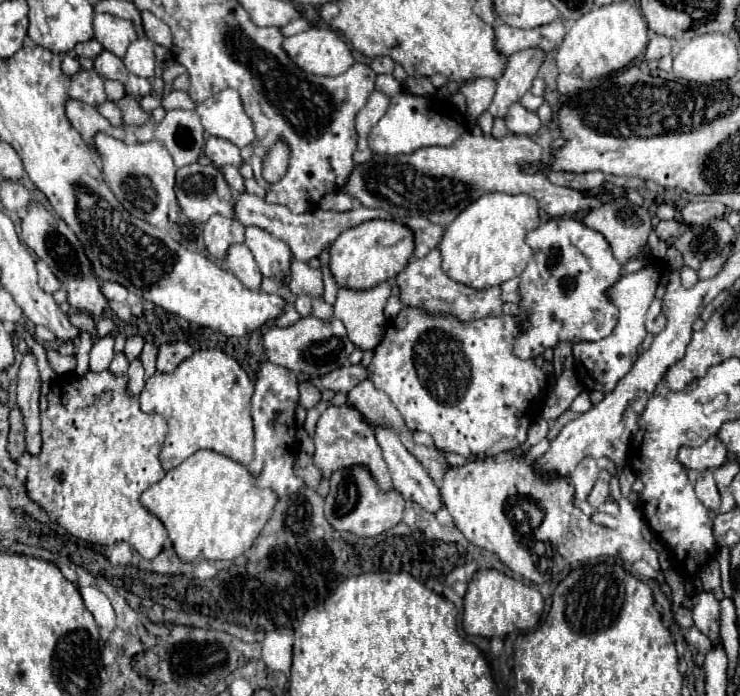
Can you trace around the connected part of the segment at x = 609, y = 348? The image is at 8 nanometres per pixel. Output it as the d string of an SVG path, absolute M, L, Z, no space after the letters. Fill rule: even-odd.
M651 261L643 269L621 277L607 291L609 301L619 309L619 323L617 323L615 331L607 339L603 339L603 341L595 341L595 343L577 341L577 343L573 343L573 357L575 357L575 361L579 361L587 369L587 373L595 381L595 389L597 391L611 393L613 387L617 385L617 381L625 373L629 373L629 369L637 361L637 357L639 357L639 345L643 343L643 339L647 335L647 331L645 331L645 313L647 313L651 301L655 299L655 289L659 285L661 271L663 269L659 267L659 263Z

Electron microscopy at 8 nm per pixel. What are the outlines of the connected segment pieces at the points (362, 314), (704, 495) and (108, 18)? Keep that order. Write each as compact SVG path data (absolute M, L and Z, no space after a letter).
M387 281L371 287L371 289L345 289L341 287L337 291L337 299L333 303L333 313L337 319L343 321L347 333L349 333L349 339L353 341L353 345L357 345L359 349L367 351L367 349L375 349L381 341L381 337L385 335L385 317L383 317L383 309L385 309L385 303L391 295L391 285Z
M707 469L707 471L701 471L697 481L695 481L695 493L697 497L703 501L703 505L711 511L719 511L719 505L721 505L721 495L717 491L717 485L715 485L715 479L713 479L713 469Z
M109 13L95 15L93 27L95 27L95 39L117 57L123 57L127 53L127 47L137 39L131 21Z

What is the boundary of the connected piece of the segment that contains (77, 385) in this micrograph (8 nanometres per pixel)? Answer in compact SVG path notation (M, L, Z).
M87 369L87 373L83 377L71 373L71 375L63 375L63 377L57 377L51 385L51 391L49 391L49 407L47 411L41 411L41 441L43 441L43 447L41 447L41 453L39 455L31 455L25 451L25 447L21 445L21 411L19 409L13 409L9 413L9 439L7 439L7 453L13 461L23 461L23 465L29 469L29 475L27 475L27 495L37 503L41 505L47 515L57 521L61 527L65 527L71 535L79 537L79 539L85 539L89 543L97 543L97 545L113 545L113 543L119 543L119 541L127 541L143 559L153 559L159 555L159 551L163 549L165 541L167 541L167 529L165 525L161 523L161 519L153 513L149 513L141 503L139 503L139 497L145 489L149 489L151 485L155 485L157 481L161 481L161 477L165 477L165 471L159 463L159 451L161 451L161 445L167 437L167 421L157 415L157 413L143 413L141 407L139 407L139 401L135 397L131 397L127 393L127 375L113 375L109 369L101 371L101 373L93 373L91 369Z

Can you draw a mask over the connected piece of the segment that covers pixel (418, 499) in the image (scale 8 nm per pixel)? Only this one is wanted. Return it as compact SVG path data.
M365 419L375 431L377 443L383 449L383 459L389 467L393 487L413 503L419 503L429 513L435 513L443 503L439 497L439 487L433 483L433 479L425 473L421 463L403 447L397 433L389 429L387 425L373 425Z

